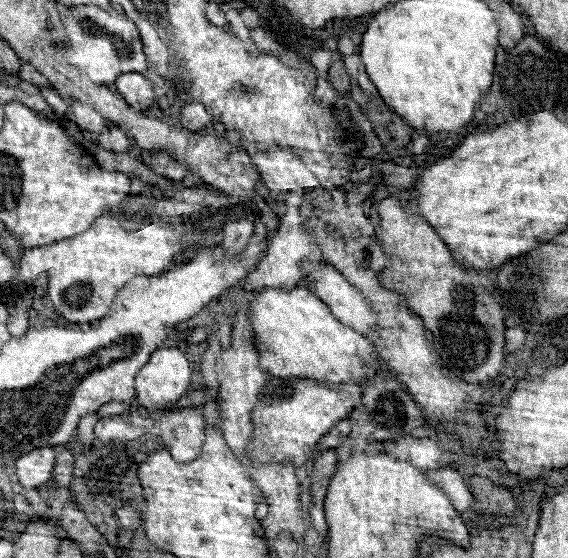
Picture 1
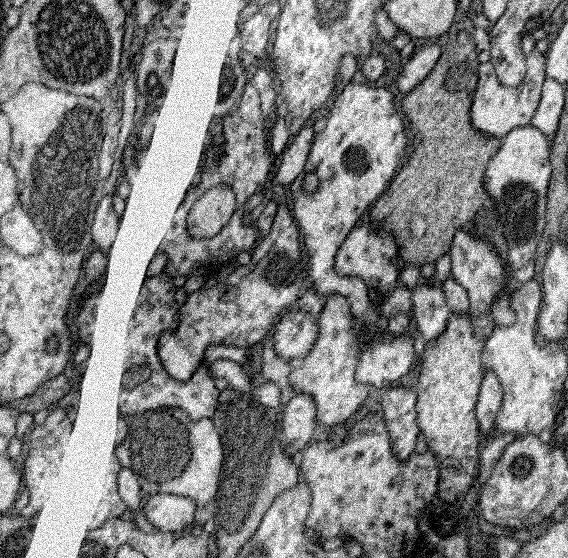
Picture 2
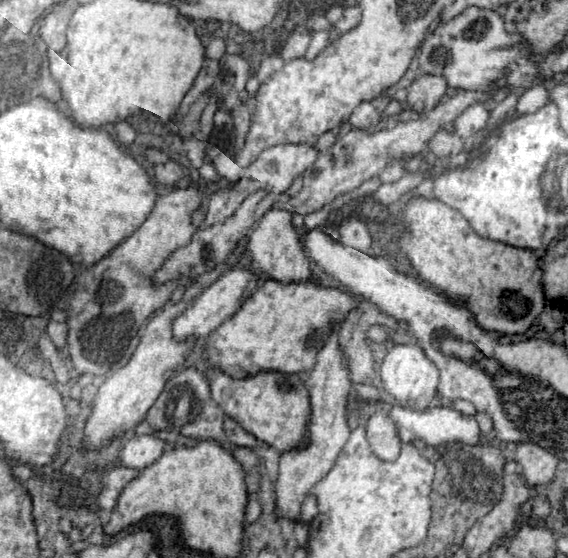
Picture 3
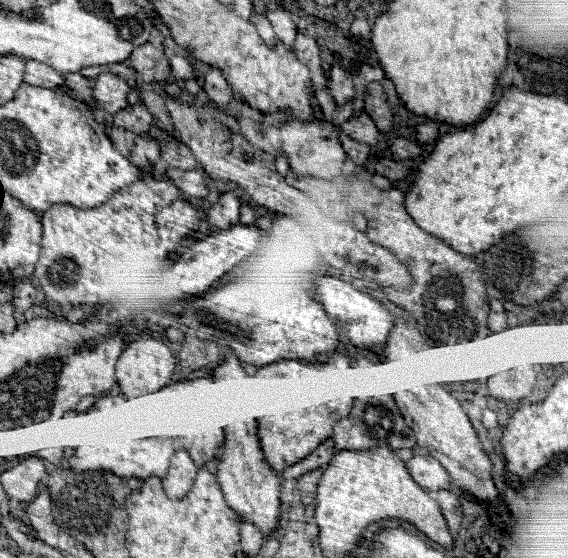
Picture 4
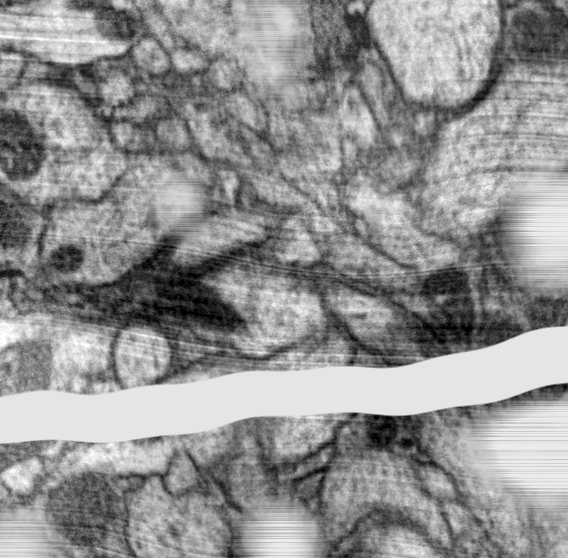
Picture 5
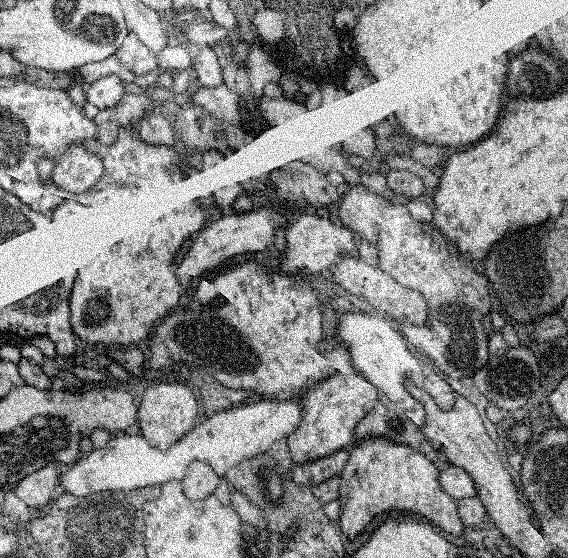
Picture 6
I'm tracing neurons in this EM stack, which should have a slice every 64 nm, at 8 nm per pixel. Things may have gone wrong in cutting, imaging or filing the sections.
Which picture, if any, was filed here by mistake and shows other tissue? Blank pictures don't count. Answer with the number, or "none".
2

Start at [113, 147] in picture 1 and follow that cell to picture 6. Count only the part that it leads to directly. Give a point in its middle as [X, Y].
[131, 108]

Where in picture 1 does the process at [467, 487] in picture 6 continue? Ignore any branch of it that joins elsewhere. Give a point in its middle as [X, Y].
[423, 454]

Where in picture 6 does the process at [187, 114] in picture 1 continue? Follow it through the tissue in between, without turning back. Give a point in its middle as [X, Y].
[208, 70]

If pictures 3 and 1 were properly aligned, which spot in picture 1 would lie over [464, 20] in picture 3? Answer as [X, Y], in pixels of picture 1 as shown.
[99, 16]

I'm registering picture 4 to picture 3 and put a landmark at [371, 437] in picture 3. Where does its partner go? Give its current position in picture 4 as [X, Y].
[189, 471]

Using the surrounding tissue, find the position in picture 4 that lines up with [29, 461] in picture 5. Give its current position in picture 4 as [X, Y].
[29, 462]

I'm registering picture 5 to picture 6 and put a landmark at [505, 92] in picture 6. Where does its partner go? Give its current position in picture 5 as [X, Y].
[499, 44]

